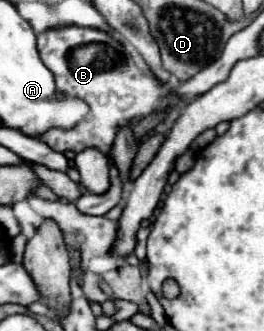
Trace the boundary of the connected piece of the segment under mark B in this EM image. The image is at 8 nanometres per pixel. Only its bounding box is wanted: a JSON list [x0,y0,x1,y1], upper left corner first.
[37,27,181,155]

